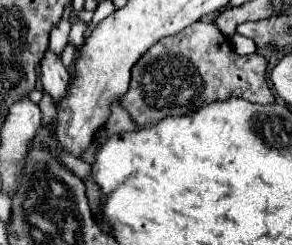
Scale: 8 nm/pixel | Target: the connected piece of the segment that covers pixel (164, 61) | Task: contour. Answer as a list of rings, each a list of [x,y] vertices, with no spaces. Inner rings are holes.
[[[195,21],[181,33],[155,43],[135,63],[129,91],[119,103],[139,125],[151,125],[169,115],[187,115],[203,105],[229,97],[269,105],[275,97],[267,85],[265,73],[267,61],[263,55],[235,55],[235,51],[231,51],[231,39],[225,37],[213,23]]]

